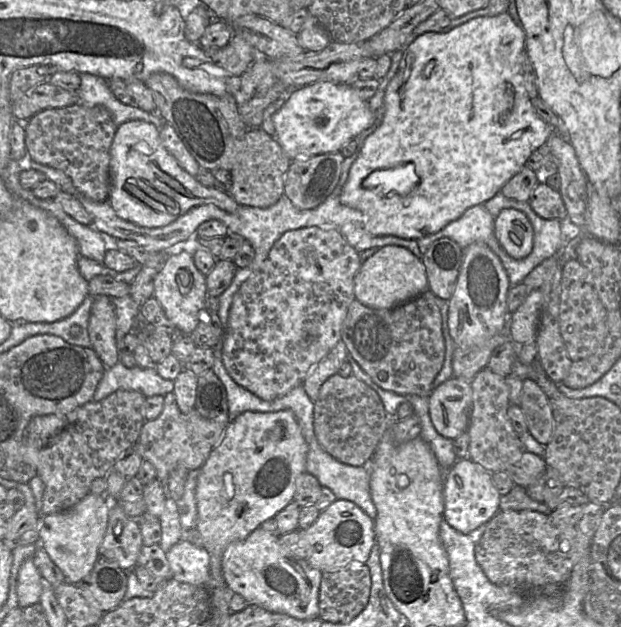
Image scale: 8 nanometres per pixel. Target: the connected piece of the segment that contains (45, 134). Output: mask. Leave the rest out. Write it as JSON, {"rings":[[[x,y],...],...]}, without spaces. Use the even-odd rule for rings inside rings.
{"rings":[[[74,104],[47,108],[24,123],[25,144],[30,159],[63,171],[87,199],[94,202],[109,200],[110,148],[117,126],[105,107]]]}

